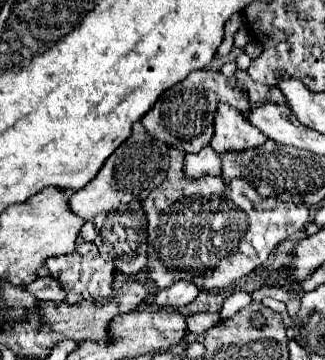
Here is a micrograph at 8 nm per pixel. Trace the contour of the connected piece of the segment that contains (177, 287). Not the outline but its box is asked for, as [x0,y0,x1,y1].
[155,281,201,307]

